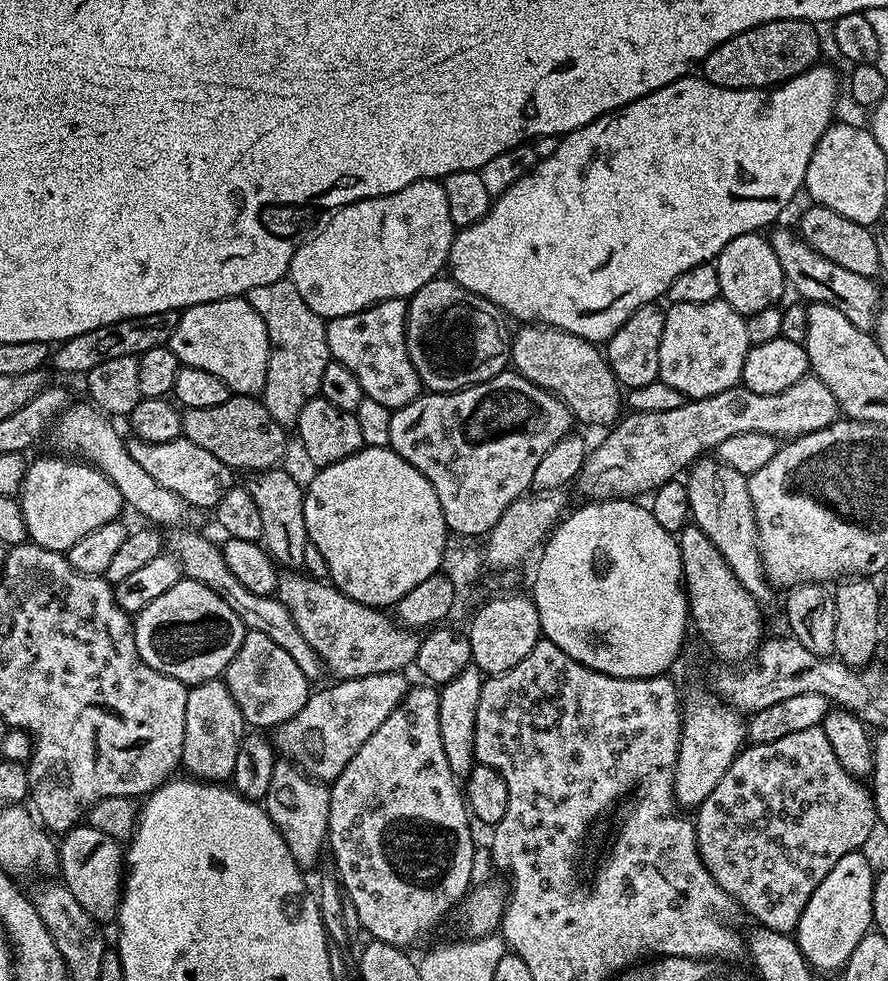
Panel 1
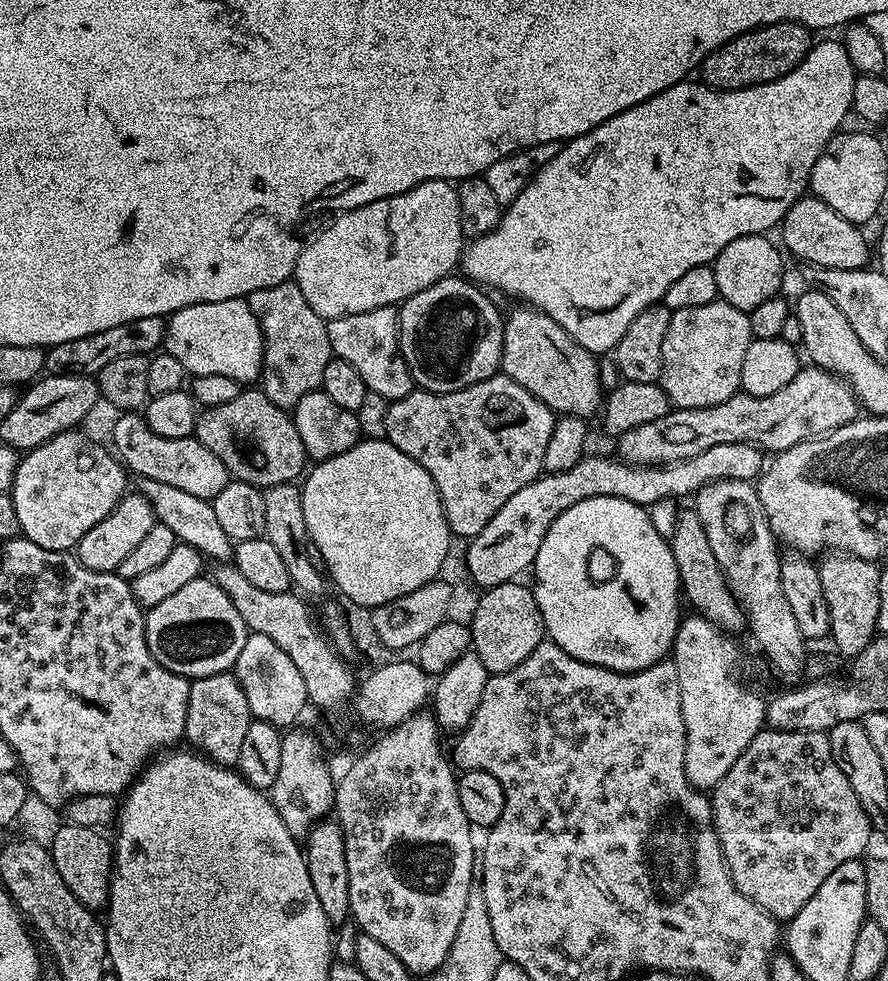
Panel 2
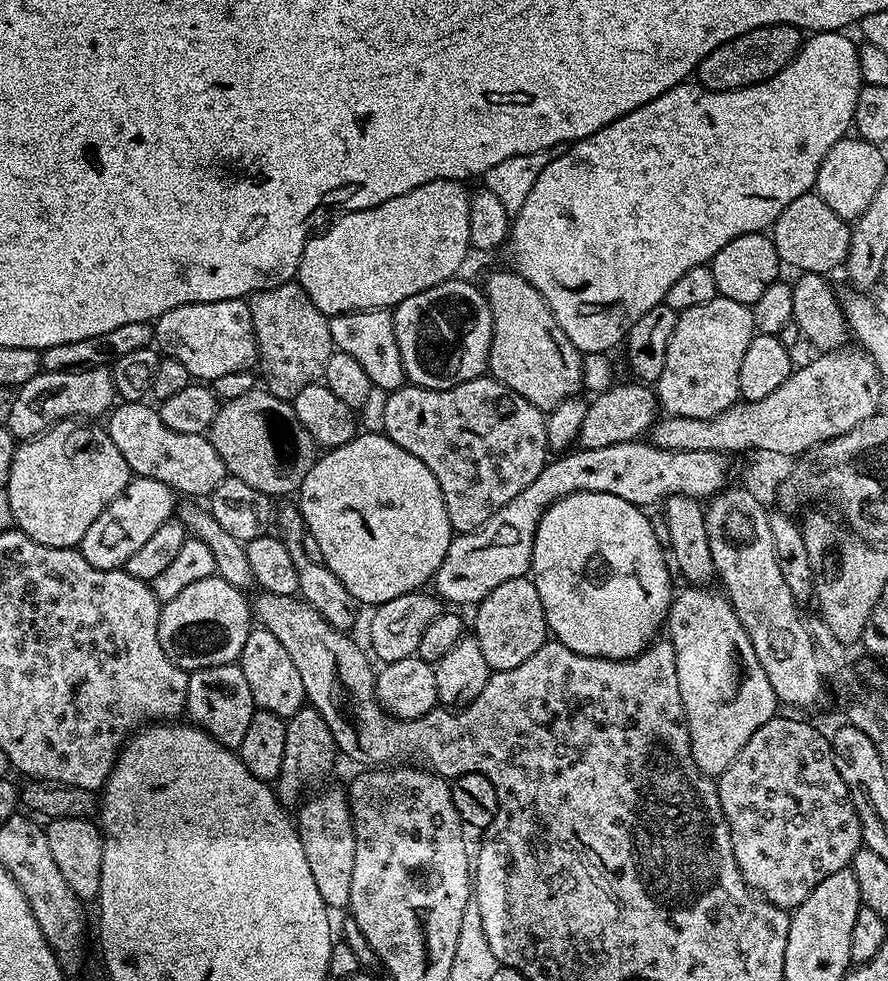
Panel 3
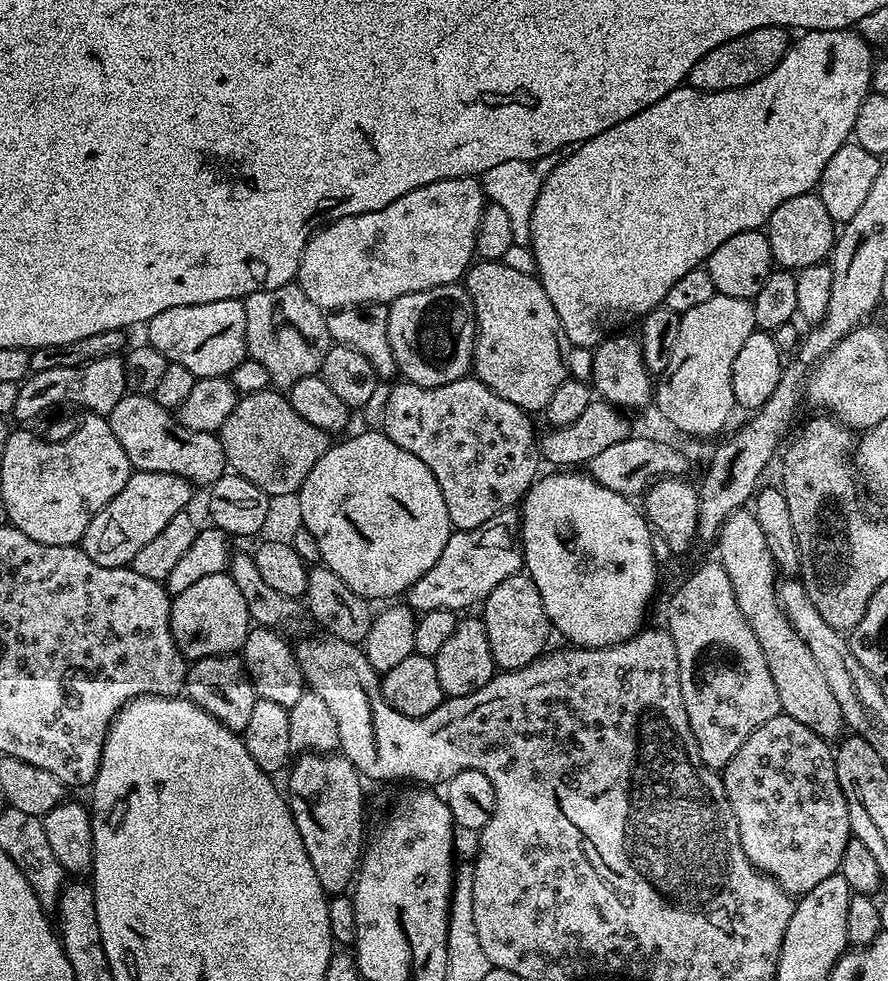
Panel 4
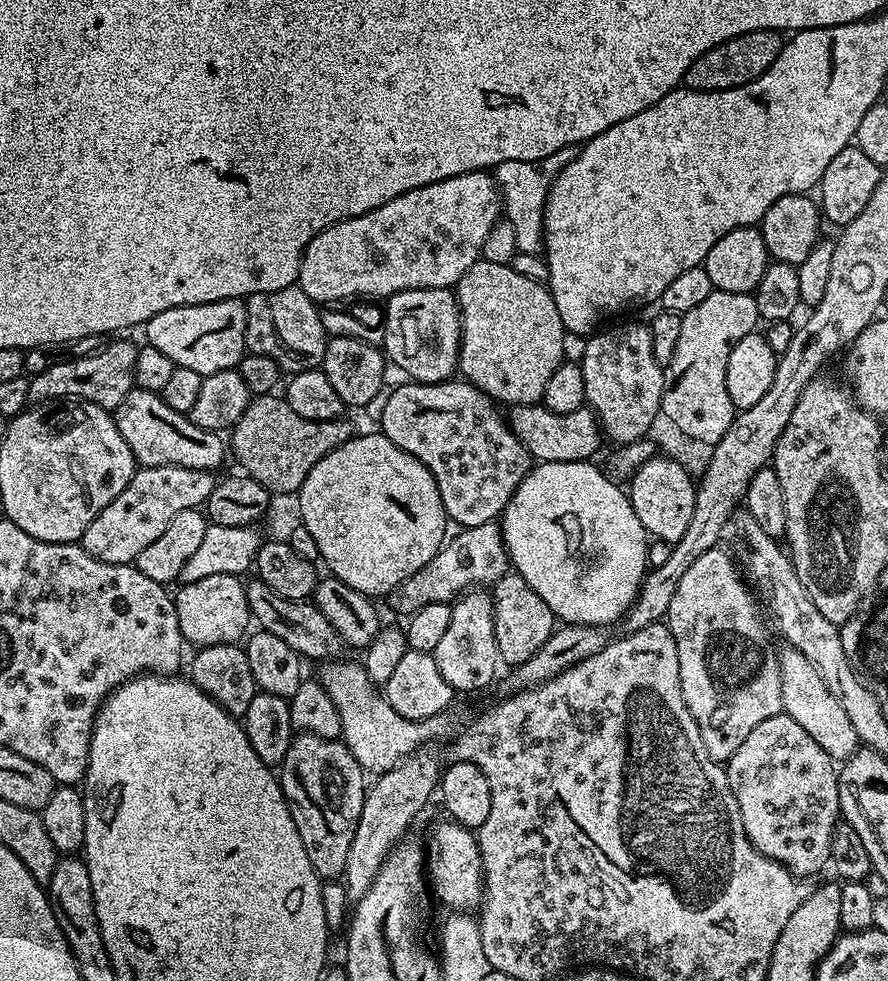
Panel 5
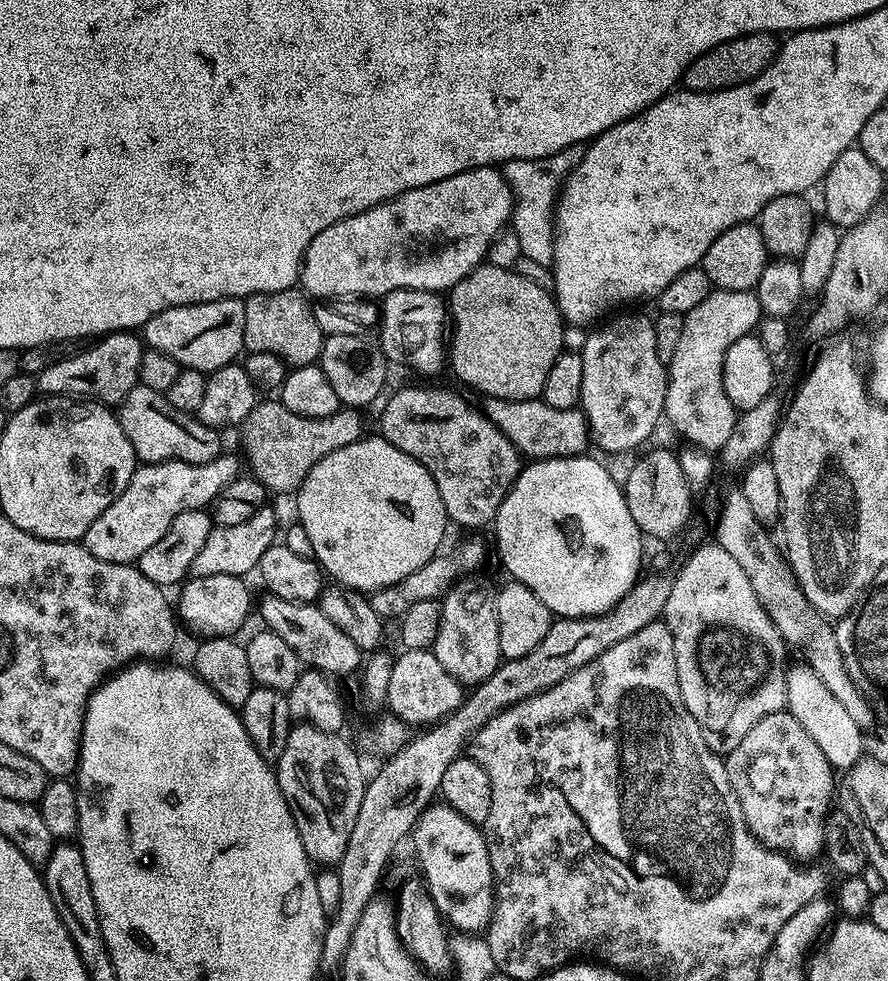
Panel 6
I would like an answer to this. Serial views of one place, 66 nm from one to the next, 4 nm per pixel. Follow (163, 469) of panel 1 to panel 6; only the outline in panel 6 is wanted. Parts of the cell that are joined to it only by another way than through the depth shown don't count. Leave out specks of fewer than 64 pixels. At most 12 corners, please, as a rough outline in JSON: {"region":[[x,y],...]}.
{"region":[[137,382],[118,415],[140,464],[205,464],[221,433]]}

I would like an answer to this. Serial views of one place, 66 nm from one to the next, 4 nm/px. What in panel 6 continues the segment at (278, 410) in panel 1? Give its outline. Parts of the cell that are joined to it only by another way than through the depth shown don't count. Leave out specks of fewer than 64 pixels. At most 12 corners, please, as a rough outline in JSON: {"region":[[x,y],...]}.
{"region":[[303,291],[244,300],[244,347],[297,368],[326,333]]}

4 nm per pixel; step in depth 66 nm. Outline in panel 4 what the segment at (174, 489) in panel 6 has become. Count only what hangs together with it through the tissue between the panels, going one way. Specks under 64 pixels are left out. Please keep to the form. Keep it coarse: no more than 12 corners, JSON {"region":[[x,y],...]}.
{"region":[[133,471],[86,526],[98,566],[123,568],[185,511],[193,485]]}

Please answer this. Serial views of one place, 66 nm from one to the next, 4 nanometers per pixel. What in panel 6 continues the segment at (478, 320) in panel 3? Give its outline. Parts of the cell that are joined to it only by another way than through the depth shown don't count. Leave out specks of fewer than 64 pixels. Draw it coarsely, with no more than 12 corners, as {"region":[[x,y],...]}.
{"region":[[435,292],[383,297],[378,343],[393,365],[446,368],[446,304]]}

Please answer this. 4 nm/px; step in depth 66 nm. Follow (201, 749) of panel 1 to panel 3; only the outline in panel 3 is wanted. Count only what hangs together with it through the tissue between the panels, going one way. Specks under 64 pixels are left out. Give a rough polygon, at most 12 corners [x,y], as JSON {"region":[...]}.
{"region":[[239,663],[191,673],[186,716],[239,749],[257,711]]}

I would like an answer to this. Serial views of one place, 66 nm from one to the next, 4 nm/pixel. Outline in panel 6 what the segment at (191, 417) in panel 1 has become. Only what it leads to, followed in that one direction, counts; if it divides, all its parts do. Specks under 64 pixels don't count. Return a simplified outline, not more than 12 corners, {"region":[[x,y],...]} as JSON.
{"region":[[261,399],[242,425],[251,475],[295,493],[364,439],[357,409],[315,420]]}

